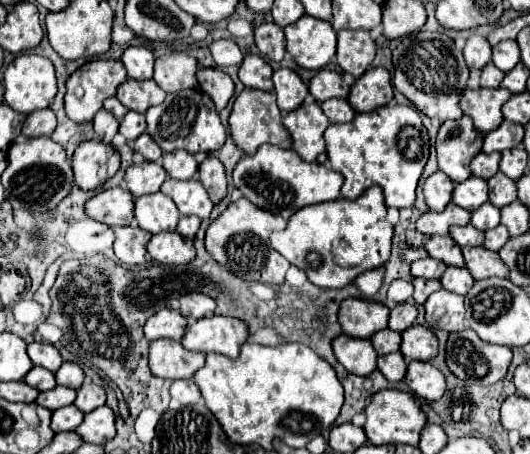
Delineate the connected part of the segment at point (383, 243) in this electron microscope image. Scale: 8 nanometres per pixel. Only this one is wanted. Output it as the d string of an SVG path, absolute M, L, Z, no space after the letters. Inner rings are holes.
M373 185L357 199L335 199L335 201L317 203L317 205L299 209L299 213L295 213L289 219L289 223L283 231L271 235L271 245L291 265L303 269L313 285L325 287L325 289L341 289L341 287L349 285L363 271L377 269L389 259L391 237L393 237L393 227L387 221L387 207L383 201L383 191L379 189L379 185Z

